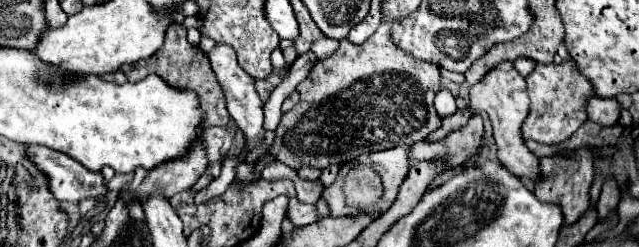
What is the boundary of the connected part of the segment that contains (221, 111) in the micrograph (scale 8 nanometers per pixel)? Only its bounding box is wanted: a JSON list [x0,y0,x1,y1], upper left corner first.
[121,25,229,127]

